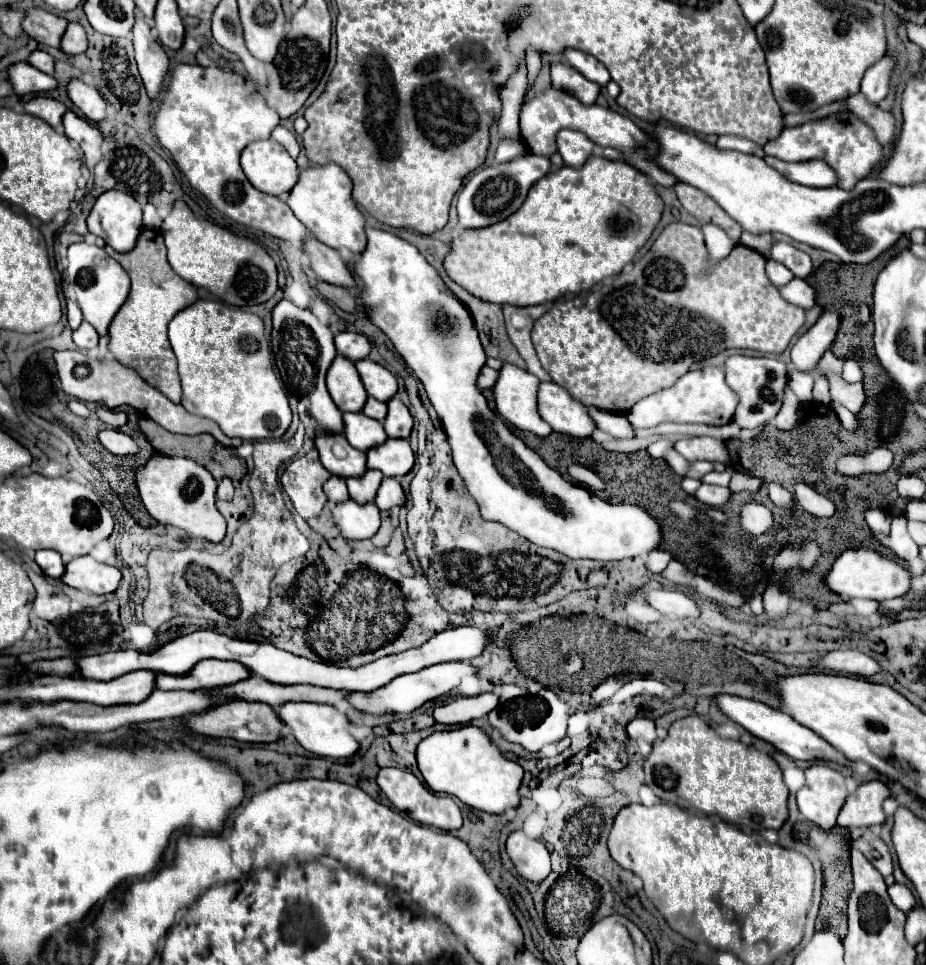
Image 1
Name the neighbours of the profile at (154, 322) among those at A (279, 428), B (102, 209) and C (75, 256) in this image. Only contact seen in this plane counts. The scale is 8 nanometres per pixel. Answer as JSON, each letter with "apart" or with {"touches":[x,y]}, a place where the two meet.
{"A":{"touches":[173,350]},"B":{"touches":[130,249]},"C":{"touches":[129,288]}}

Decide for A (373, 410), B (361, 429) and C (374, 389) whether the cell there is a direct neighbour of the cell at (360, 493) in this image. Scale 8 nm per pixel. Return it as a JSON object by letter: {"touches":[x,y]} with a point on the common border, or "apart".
{"A":"apart","B":"apart","C":"apart"}

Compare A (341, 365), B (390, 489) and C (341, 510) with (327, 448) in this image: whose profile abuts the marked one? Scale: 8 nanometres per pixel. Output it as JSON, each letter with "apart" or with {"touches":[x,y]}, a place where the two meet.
{"A":"apart","B":"apart","C":"apart"}

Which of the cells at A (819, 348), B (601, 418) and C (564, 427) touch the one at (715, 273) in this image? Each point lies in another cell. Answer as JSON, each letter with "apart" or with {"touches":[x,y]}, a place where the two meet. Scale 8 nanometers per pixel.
{"A":{"touches":[792,341]},"B":{"touches":[606,409]},"C":{"touches":[568,393]}}

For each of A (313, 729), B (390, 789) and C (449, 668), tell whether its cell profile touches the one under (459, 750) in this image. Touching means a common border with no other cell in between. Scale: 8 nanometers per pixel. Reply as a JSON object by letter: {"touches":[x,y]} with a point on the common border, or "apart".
{"A":"apart","B":{"touches":[440,793]},"C":"apart"}

